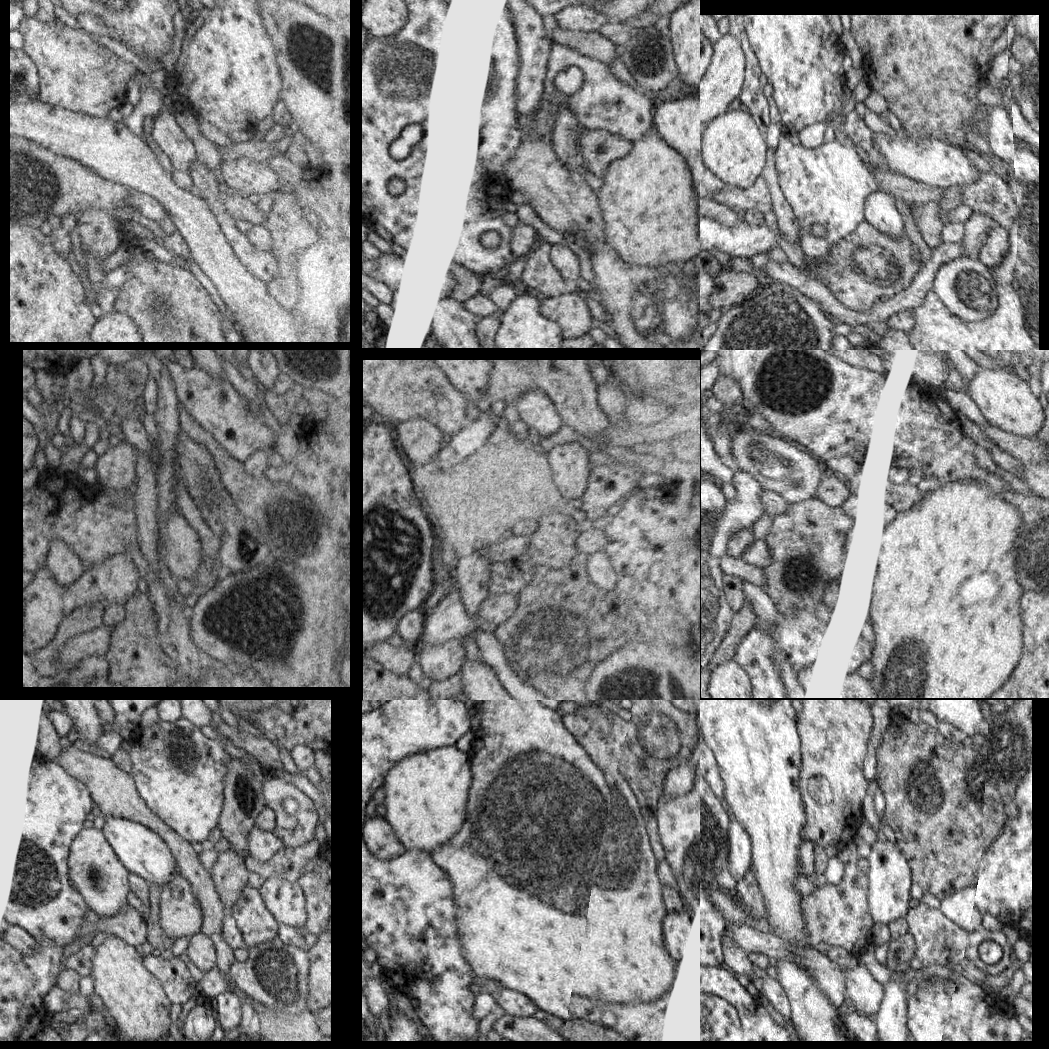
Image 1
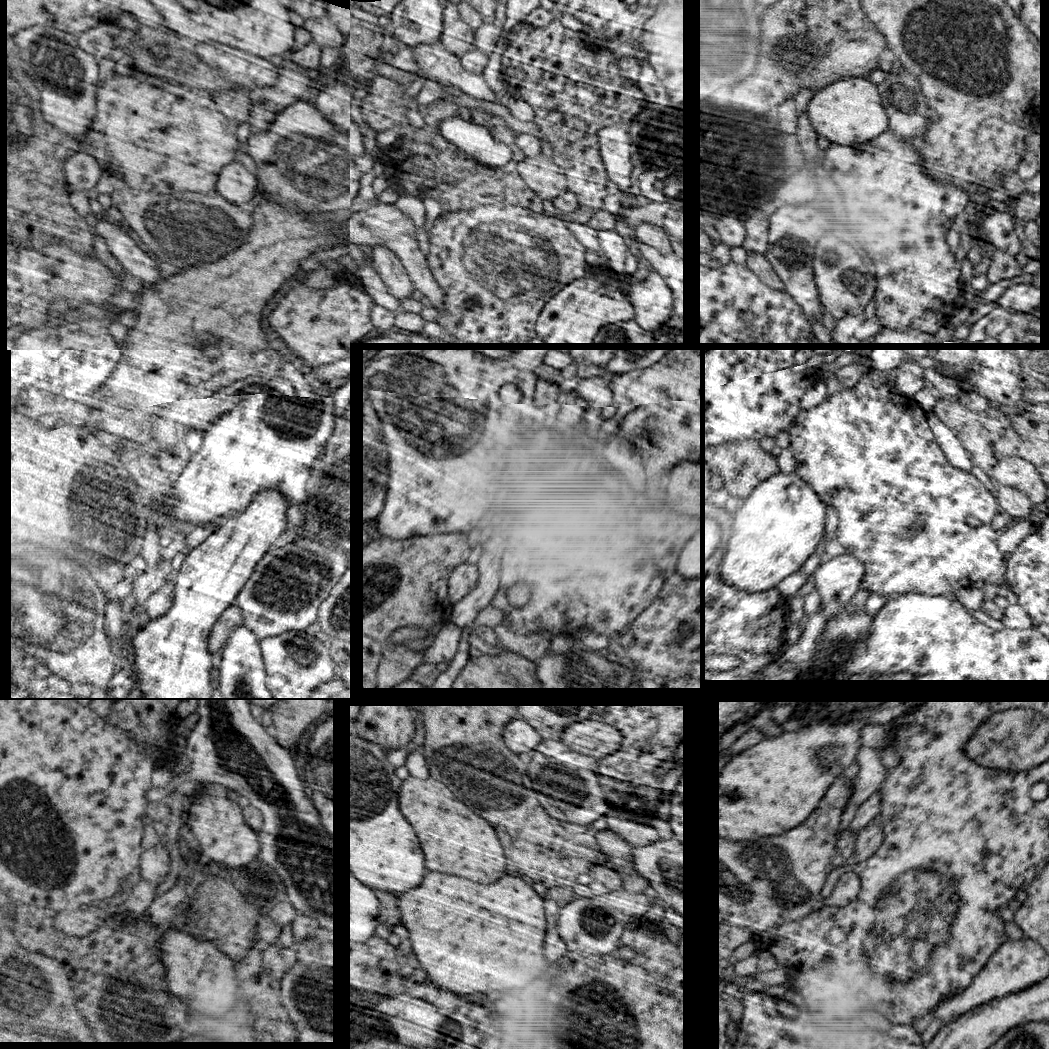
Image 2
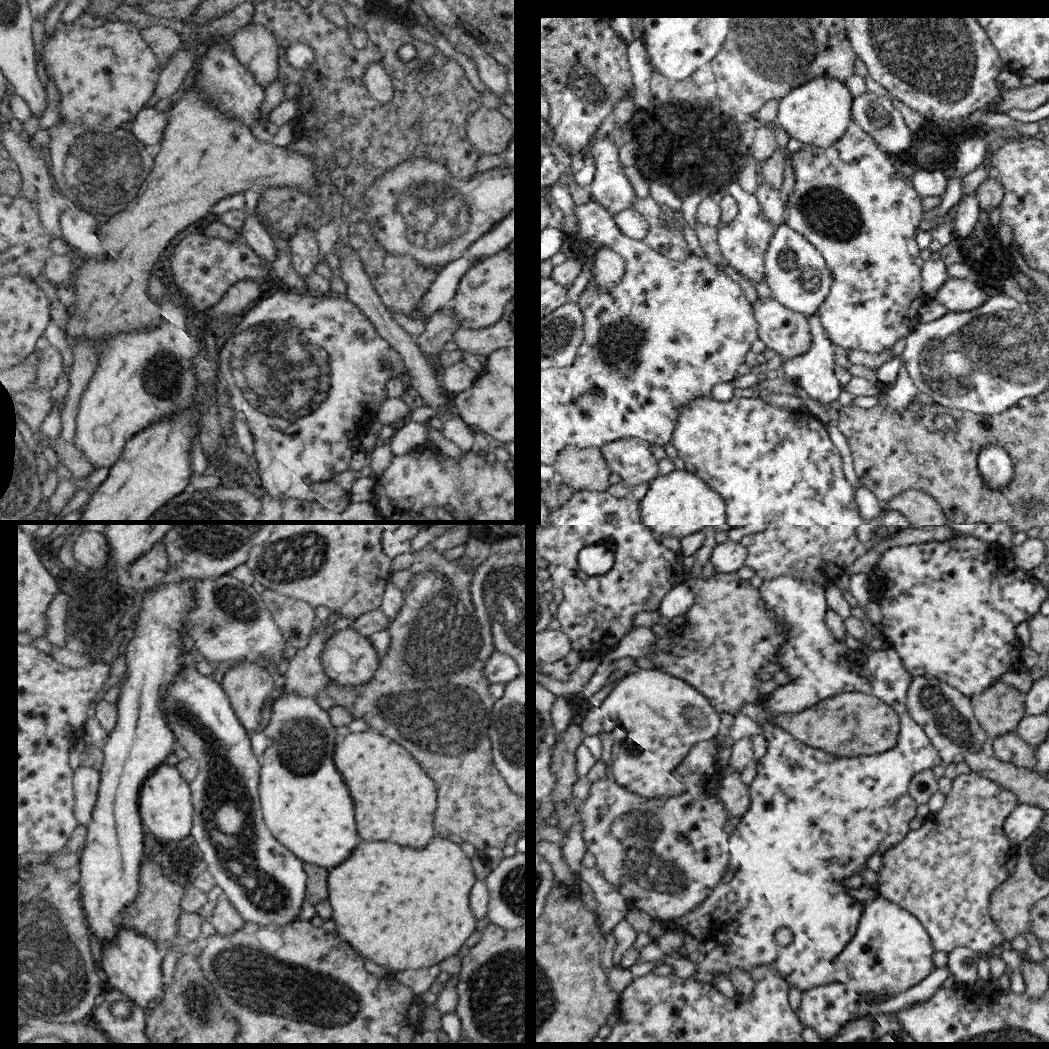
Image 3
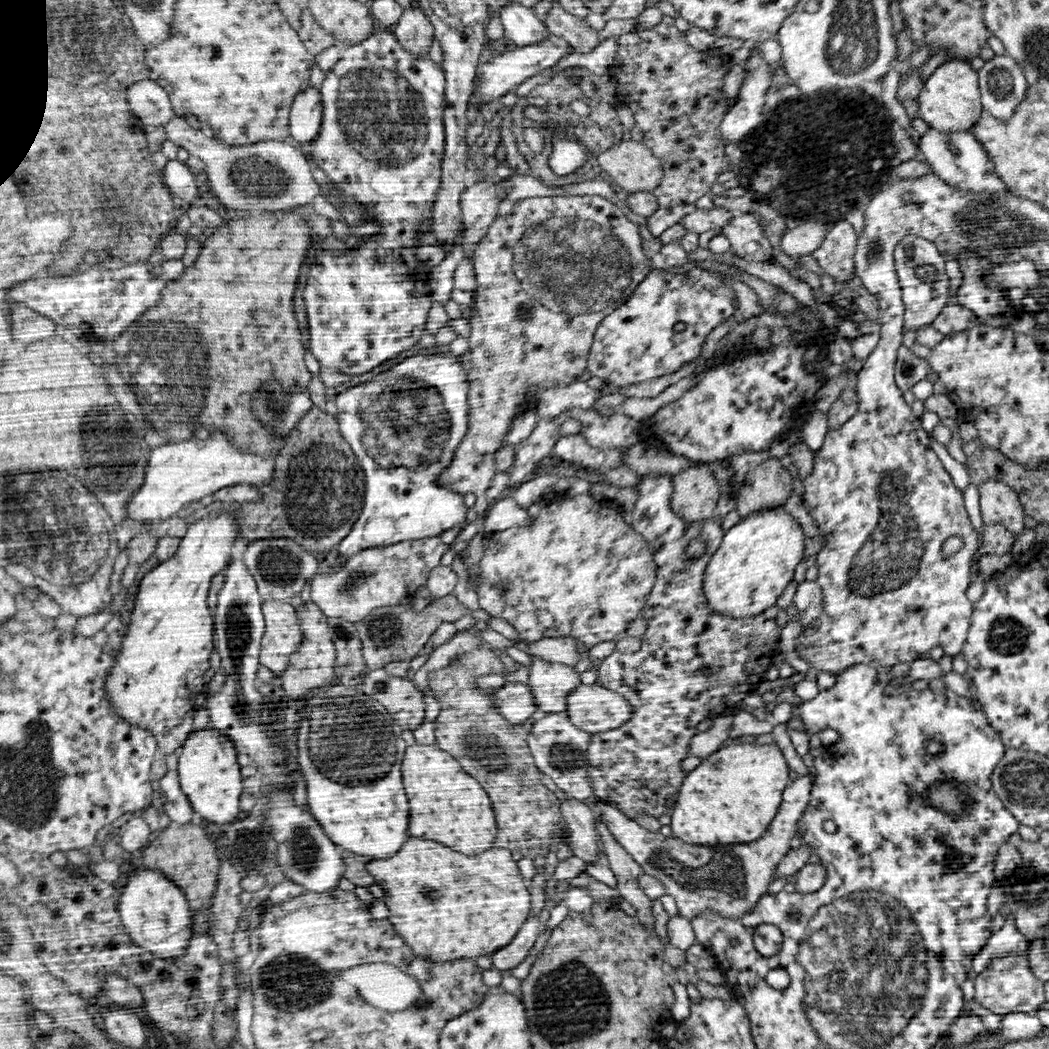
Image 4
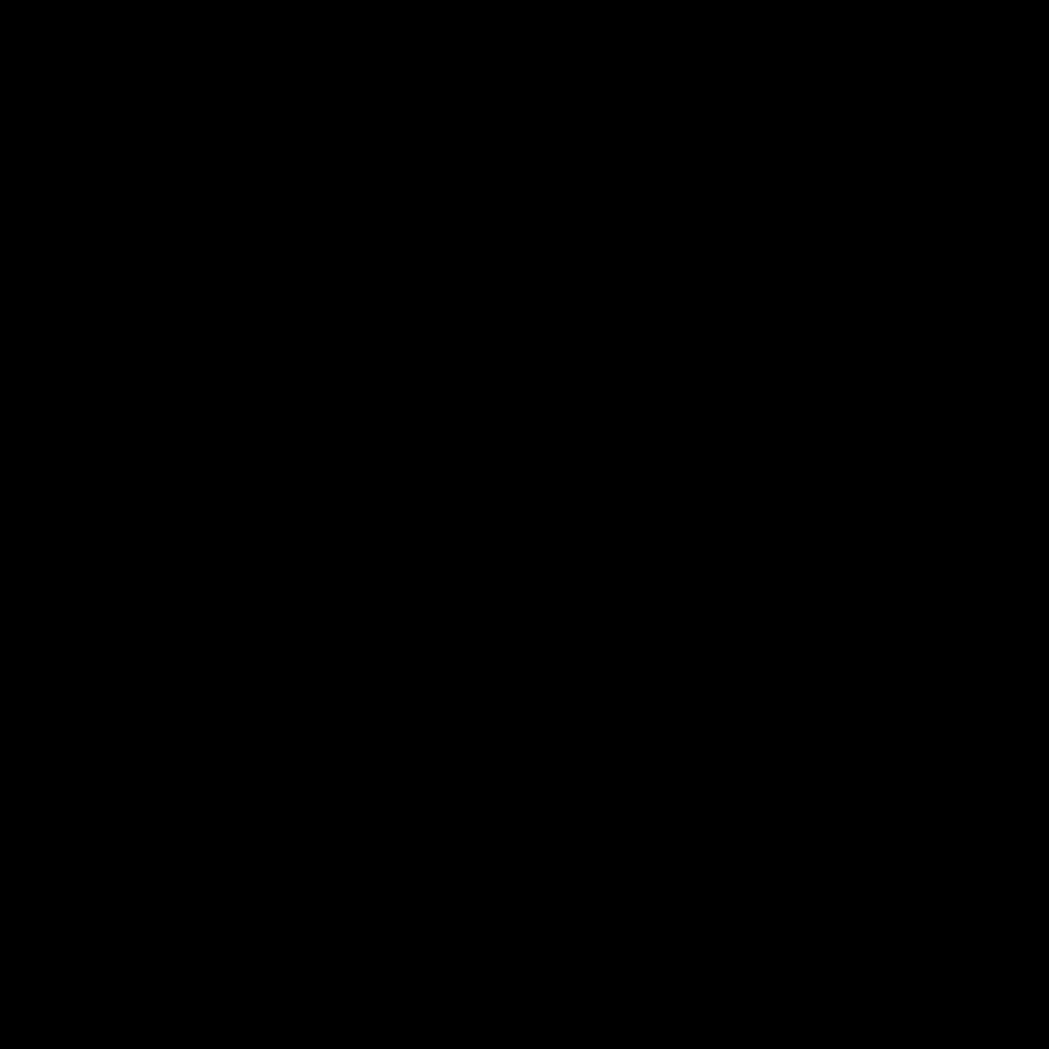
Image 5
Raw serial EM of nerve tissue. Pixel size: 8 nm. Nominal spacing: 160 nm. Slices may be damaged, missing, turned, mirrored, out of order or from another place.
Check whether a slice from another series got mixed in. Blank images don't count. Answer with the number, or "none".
1

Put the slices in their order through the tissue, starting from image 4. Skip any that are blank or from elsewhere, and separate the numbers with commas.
4, 2, 3

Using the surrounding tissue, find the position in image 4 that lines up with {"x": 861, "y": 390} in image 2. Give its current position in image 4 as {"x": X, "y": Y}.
{"x": 871, "y": 404}

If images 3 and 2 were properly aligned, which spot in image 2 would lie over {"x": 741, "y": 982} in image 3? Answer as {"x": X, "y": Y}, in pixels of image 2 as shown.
{"x": 856, "y": 994}

